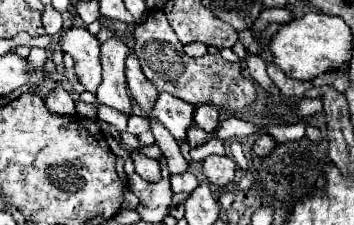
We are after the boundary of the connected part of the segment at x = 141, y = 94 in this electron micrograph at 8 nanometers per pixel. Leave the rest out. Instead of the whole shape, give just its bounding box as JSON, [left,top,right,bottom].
[126,51,158,115]

